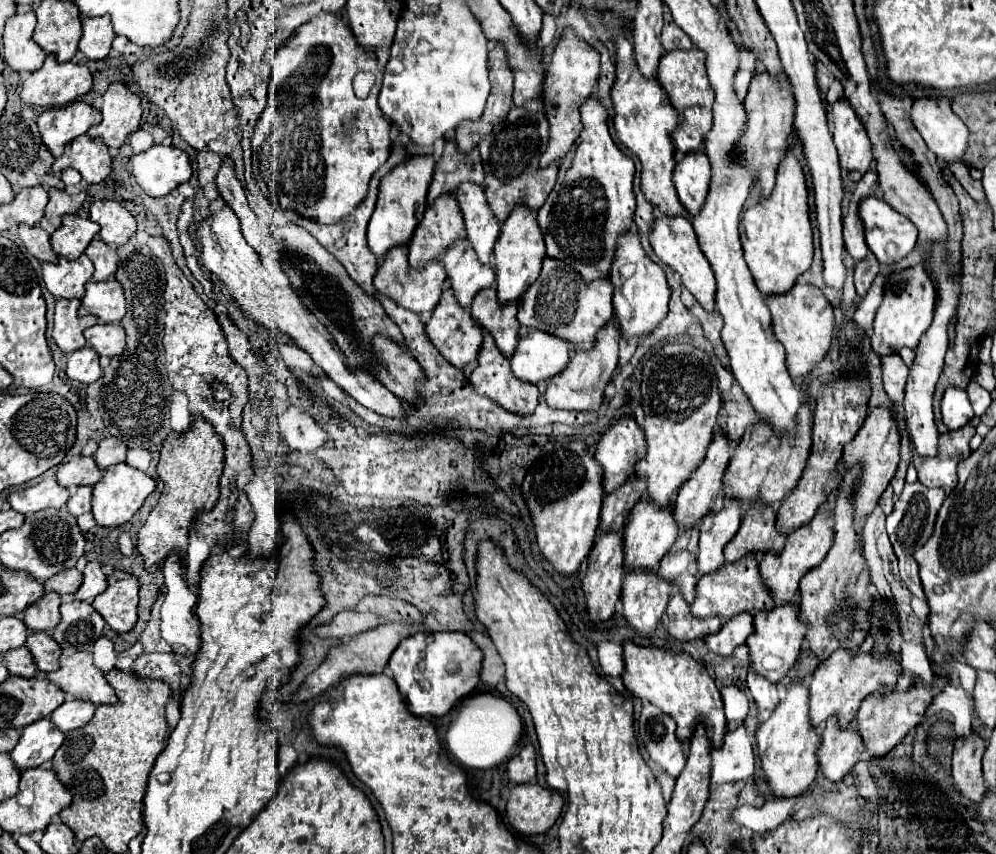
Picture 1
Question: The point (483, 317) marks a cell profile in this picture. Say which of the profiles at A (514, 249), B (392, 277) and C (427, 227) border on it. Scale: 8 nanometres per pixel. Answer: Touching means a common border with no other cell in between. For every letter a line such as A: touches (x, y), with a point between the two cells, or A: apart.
A: touches (499, 301)
B: apart
C: apart

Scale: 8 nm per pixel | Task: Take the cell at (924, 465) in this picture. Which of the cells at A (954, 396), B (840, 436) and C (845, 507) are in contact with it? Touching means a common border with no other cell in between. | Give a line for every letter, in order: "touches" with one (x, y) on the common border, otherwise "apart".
A: touches (959, 427)
B: apart
C: apart

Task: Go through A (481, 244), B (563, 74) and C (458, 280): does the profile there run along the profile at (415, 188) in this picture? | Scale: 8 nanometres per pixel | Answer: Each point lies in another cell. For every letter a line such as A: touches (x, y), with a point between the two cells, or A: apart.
A: apart
B: apart
C: apart

